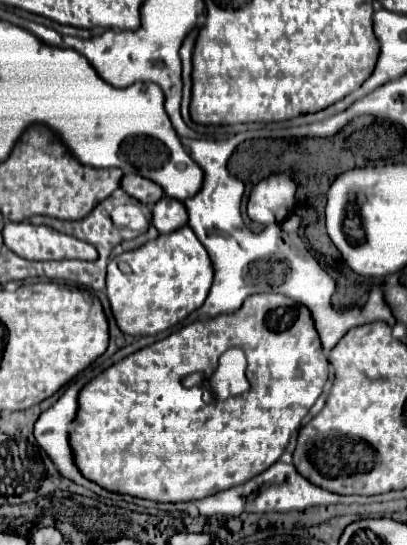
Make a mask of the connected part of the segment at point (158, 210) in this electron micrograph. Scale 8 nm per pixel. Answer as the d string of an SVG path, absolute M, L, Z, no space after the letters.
M162 197L154 209L152 209L152 225L158 229L158 233L172 233L188 223L186 207L178 199Z

